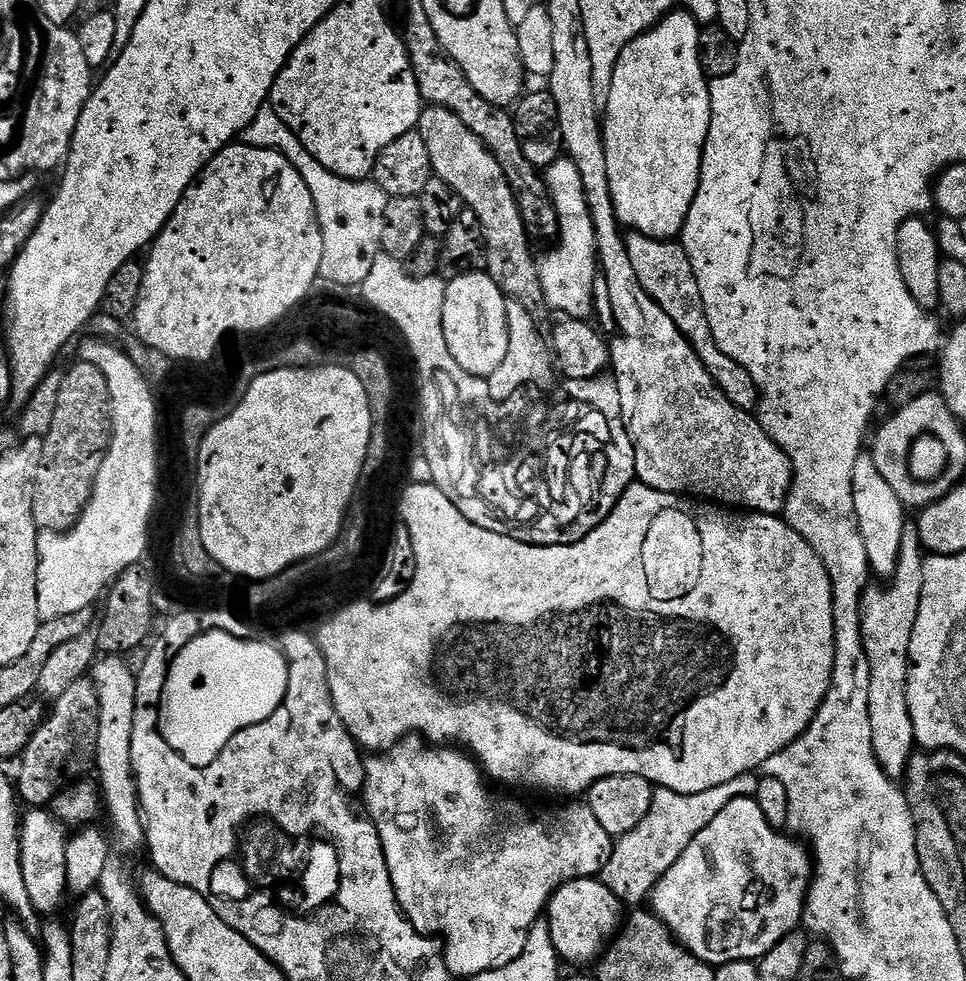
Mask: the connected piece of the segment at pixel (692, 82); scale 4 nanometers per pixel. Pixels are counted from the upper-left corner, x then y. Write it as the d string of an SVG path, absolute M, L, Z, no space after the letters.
M677 10L668 13L660 20L651 32L643 32L638 38L634 38L618 54L618 60L613 68L613 76L610 78L610 86L606 91L608 101L604 104L604 126L602 122L602 137L604 146L604 169L608 179L608 199L613 217L621 220L626 227L637 236L648 236L651 240L671 241L679 237L683 228L688 210L693 202L693 196L697 190L699 180L701 156L704 153L704 142L707 140L707 130L711 118L710 100L708 98L709 81L704 75L704 67L700 64L700 41L702 39L701 25L688 12Z

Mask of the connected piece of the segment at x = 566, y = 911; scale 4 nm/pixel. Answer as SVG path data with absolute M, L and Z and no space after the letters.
M586 882L564 884L553 892L546 903L548 940L553 948L551 951L556 951L568 964L591 965L605 951L617 931L616 916L611 906L600 897L596 889L589 886Z

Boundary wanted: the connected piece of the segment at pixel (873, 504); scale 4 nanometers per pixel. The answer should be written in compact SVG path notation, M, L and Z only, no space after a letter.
M861 454L854 462L852 471L852 514L854 527L858 533L858 544L864 547L864 556L876 576L890 578L896 572L896 563L900 560L900 543L904 541L905 505L890 490L890 486L878 474L878 466L871 455Z

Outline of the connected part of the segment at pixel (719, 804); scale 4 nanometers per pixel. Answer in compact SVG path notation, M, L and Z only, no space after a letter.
M755 775L739 776L699 794L678 795L658 792L652 797L641 821L632 831L617 839L617 844L600 871L605 886L618 898L636 904L651 895L652 889L670 868L672 862L681 856L682 850L694 837L717 817L718 813L734 800L749 797L757 788Z

